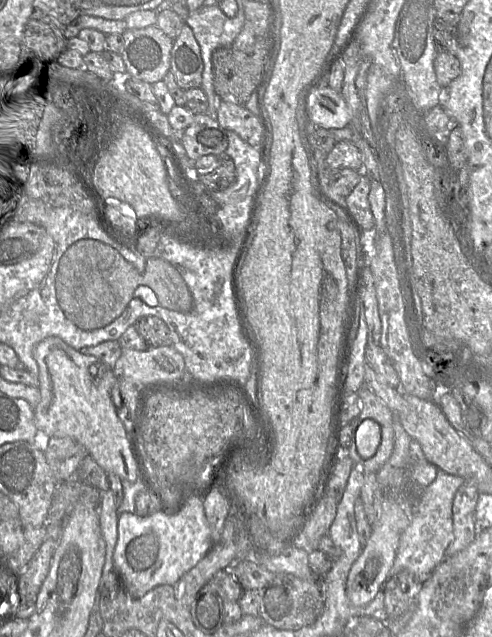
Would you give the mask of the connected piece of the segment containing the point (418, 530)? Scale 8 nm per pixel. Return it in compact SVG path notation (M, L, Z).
M440 469L436 478L421 493L414 505L414 515L410 525L400 536L393 566L388 578L402 570L408 570L419 582L421 574L431 574L445 558L445 551L453 539L452 505L455 493L464 483L464 478L446 473Z

